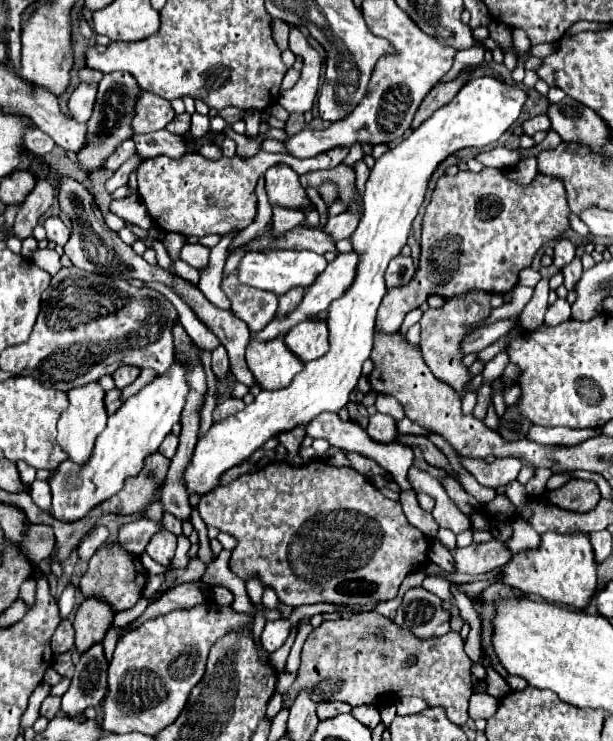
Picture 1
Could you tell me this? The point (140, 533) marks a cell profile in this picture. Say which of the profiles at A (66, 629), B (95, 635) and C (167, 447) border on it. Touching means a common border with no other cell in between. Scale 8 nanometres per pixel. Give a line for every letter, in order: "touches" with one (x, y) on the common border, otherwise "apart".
A: apart
B: apart
C: apart

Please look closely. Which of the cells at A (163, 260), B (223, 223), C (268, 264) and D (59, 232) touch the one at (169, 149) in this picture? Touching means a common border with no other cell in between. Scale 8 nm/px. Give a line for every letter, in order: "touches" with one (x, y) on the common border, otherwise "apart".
A: apart
B: touches (165, 155)
C: apart
D: apart

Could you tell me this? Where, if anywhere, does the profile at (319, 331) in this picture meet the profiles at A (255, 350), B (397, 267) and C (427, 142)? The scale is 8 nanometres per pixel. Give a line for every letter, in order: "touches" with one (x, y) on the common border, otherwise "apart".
A: touches (292, 352)
B: apart
C: touches (328, 343)

